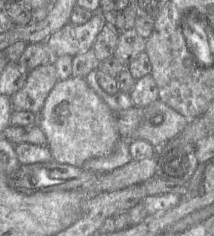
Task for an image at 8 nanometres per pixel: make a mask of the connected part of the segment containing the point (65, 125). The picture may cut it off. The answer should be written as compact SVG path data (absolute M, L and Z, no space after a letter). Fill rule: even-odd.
M71 76L66 80L58 80L39 114L38 125L47 138L47 147L50 149L53 160L76 167L82 167L90 159L109 155L120 139L114 112L89 86L86 79L81 77Z

